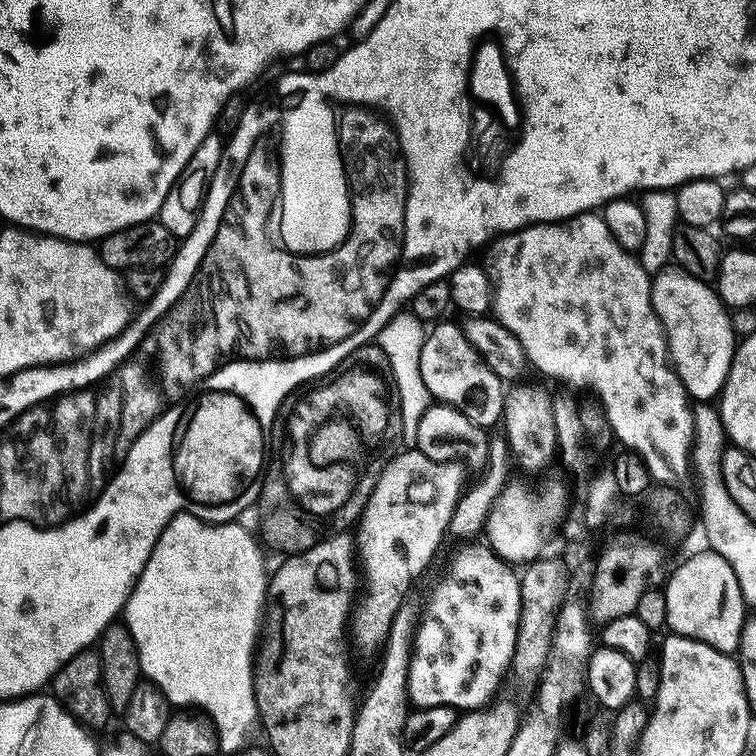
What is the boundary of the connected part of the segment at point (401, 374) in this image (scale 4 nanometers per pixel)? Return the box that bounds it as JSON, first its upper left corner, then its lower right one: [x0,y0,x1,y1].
[375,310,433,442]

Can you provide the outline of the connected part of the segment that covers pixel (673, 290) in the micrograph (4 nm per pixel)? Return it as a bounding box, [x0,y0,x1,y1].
[652,266,738,402]

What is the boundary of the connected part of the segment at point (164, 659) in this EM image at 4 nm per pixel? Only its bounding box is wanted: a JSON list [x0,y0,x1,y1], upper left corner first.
[122,512,270,753]

